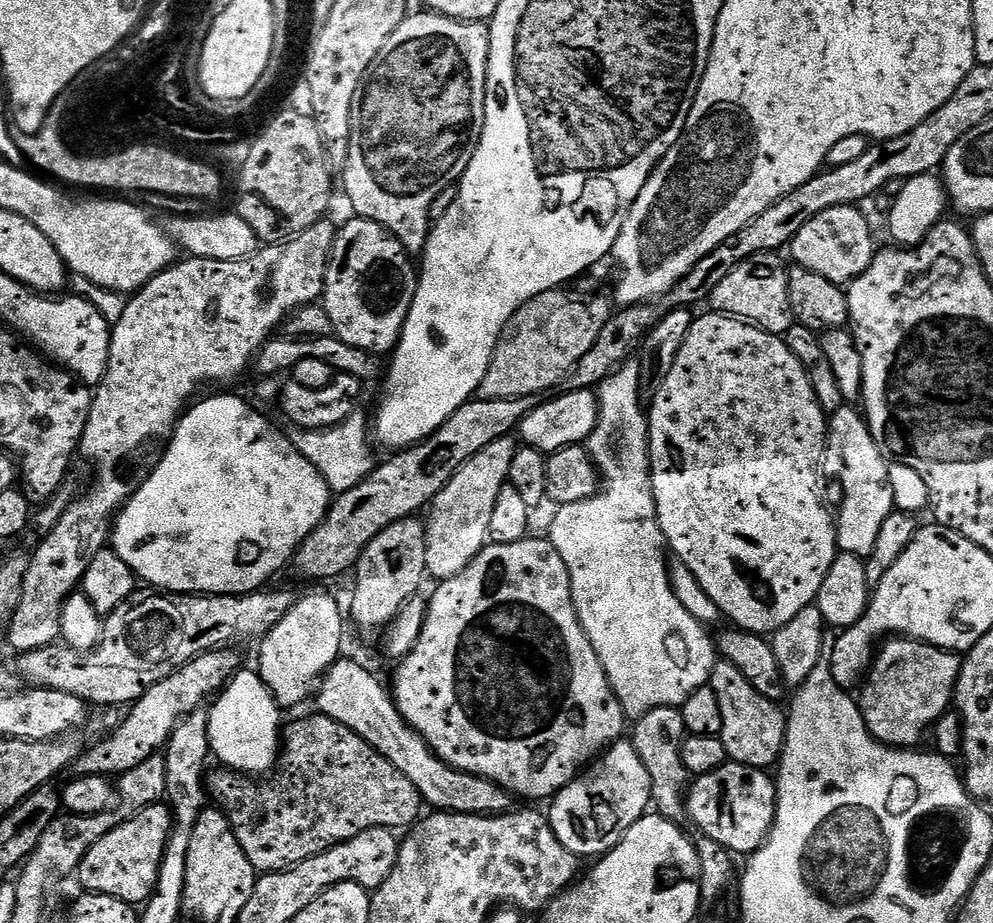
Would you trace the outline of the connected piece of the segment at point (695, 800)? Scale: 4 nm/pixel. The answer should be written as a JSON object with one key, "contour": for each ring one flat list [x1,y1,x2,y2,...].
{"contour":[[726,762,710,774,691,781,686,793,686,816,696,823,699,835,718,842,729,853,757,852,768,840,776,817,776,781,767,771]]}

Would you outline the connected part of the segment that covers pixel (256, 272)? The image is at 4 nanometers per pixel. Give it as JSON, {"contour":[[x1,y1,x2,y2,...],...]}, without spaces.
{"contour":[[327,219,320,220,314,226,310,226,310,230,306,230,302,234,293,236,290,240,285,240,283,244,274,244,271,246,261,247,252,256,247,256,244,260,235,260,234,262,222,262,221,260,211,260,210,258,191,258,181,259,172,265,171,268,160,272,152,281,141,288,127,301,125,312,121,316,121,320,111,325,112,341,110,342,110,354,108,355,108,365,106,366,106,374,99,384,95,385,94,395,92,397,92,405,90,406,90,414,86,418,86,426,84,433,80,439,79,455,85,456,90,463,96,467,96,481,92,484,92,489,88,493,81,495,73,504,67,508,62,514,62,518,58,518,51,525,53,528,49,530,48,537,41,542,36,548,36,553,31,553,28,569,26,570,26,578,22,582,22,602,18,606,18,610,14,614,14,622,8,631,7,647,10,646,17,653,29,652,30,650,38,650,39,648,48,648,51,644,57,643,61,639,60,627,62,626,63,606,69,596,77,591,78,585,83,581,84,575,87,574,88,567,100,551,106,548,110,540,110,533,114,527,114,517,119,513,122,505,127,501,130,495,130,488,127,488,122,481,116,480,116,467,120,464,123,456,128,456,143,440,148,440,151,436,156,436,159,432,165,434,173,431,174,425,184,415,186,409,193,403,196,391,203,384,220,384,223,380,232,380,235,376,240,376,244,372,244,367,248,363,253,363,254,357,263,348,267,340,273,339,276,327,278,329,288,320,293,313,299,311,308,305,315,305,324,294,324,279,326,278,326,270,328,269,328,259,332,253,332,244,336,241,336,228,328,225]]}

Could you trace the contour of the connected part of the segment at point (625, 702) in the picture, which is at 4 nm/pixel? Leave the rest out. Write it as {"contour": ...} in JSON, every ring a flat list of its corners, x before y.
{"contour":[[625,362,621,364,616,371,612,372,598,385,598,391,596,392,598,422,596,428,588,435,586,447,589,456,596,463,603,491,591,496,589,500,563,505,557,511,560,513,552,520,552,533,550,533,554,550,558,550,558,554,562,554,562,562,566,562,568,567,570,582,572,583,572,601,576,607,578,618,582,622,582,630,586,630,586,638,590,638,590,646,594,646,594,650,606,670,610,686,622,706,625,717,628,718,639,718,655,708,680,708,686,702,686,698,690,698,690,694,694,694,694,690,705,687,711,681,712,671,718,659,717,645,714,643,713,637,712,640,708,637,709,629,696,621,690,614,690,610,686,610,686,606,682,606,682,602,678,602,678,598,672,589,670,560,666,555,664,535,660,529,660,524,656,520,656,503,652,493,652,467,648,461,648,418,645,405,640,405,640,399,642,399,642,393,640,391,639,363]]}

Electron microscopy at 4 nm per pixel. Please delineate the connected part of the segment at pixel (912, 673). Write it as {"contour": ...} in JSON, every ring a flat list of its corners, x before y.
{"contour":[[907,638,885,639,858,695,860,713,872,737,889,748,915,749,924,731,929,731,953,707,961,663,957,653,935,648,933,644]]}

